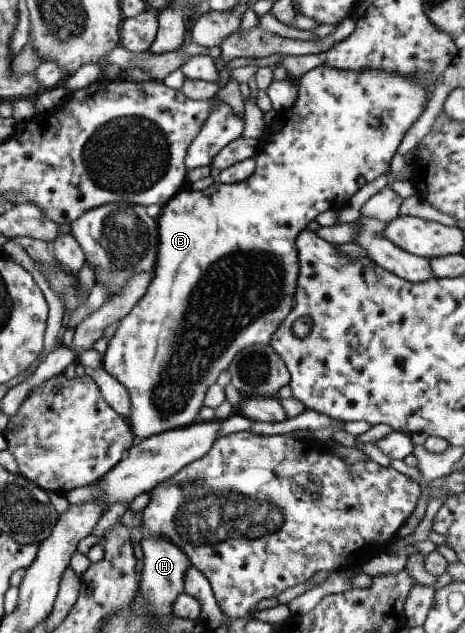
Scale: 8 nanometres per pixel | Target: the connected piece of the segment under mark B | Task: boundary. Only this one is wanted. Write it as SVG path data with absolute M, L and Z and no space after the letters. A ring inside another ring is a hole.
M326 64L320 65L301 75L298 85L298 95L291 109L289 126L285 122L263 142L263 150L255 156L255 172L247 180L237 183L213 183L209 188L199 191L181 190L174 198L163 205L160 215L156 218L158 226L158 252L154 267L154 275L147 287L146 293L139 299L121 319L121 323L109 340L108 347L103 354L101 368L114 376L128 390L131 399L130 416L126 420L134 434L134 444L149 438L154 434L184 427L199 421L199 410L203 408L205 394L211 384L217 382L217 377L223 370L228 370L233 357L245 347L255 344L269 345L271 337L285 321L294 304L296 282L299 274L299 251L296 239L307 229L310 222L316 220L319 214L331 210L335 203L350 200L357 191L368 182L390 170L393 155L398 152L405 133L425 110L426 102L431 96L428 90L428 80L424 76L408 76L408 74L394 74L383 70L341 70Z

